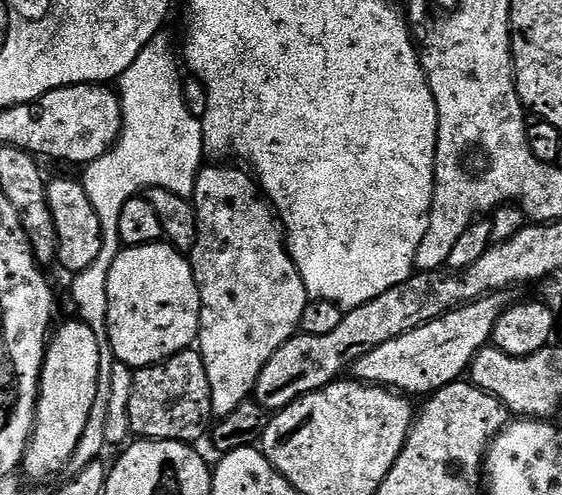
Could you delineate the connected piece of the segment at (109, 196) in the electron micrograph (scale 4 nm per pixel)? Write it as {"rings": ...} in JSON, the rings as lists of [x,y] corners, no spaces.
{"rings":[[[159,34],[152,38],[144,50],[140,50],[140,58],[124,70],[124,74],[116,81],[116,91],[118,101],[122,103],[122,132],[118,136],[118,141],[114,147],[105,152],[96,162],[85,165],[84,174],[80,179],[88,194],[90,203],[95,209],[97,217],[100,218],[102,242],[99,257],[88,266],[87,270],[77,273],[71,280],[72,300],[79,314],[79,321],[88,325],[89,329],[96,335],[97,345],[100,348],[100,374],[98,375],[98,385],[96,386],[96,402],[92,402],[92,414],[88,420],[88,426],[84,428],[82,440],[78,443],[78,448],[74,451],[73,458],[68,465],[69,471],[76,474],[84,470],[92,461],[99,459],[102,451],[108,448],[105,439],[105,424],[108,422],[108,405],[110,392],[112,390],[112,366],[115,364],[114,351],[111,348],[110,335],[107,330],[107,282],[108,274],[111,272],[112,264],[122,249],[119,238],[120,212],[124,204],[132,197],[140,193],[149,191],[151,188],[163,188],[169,193],[177,196],[193,197],[196,178],[204,167],[204,149],[202,146],[202,122],[199,117],[194,116],[185,104],[185,94],[183,92],[184,76],[178,73],[180,60],[174,57],[174,52],[170,49],[170,40],[166,34]]]}

